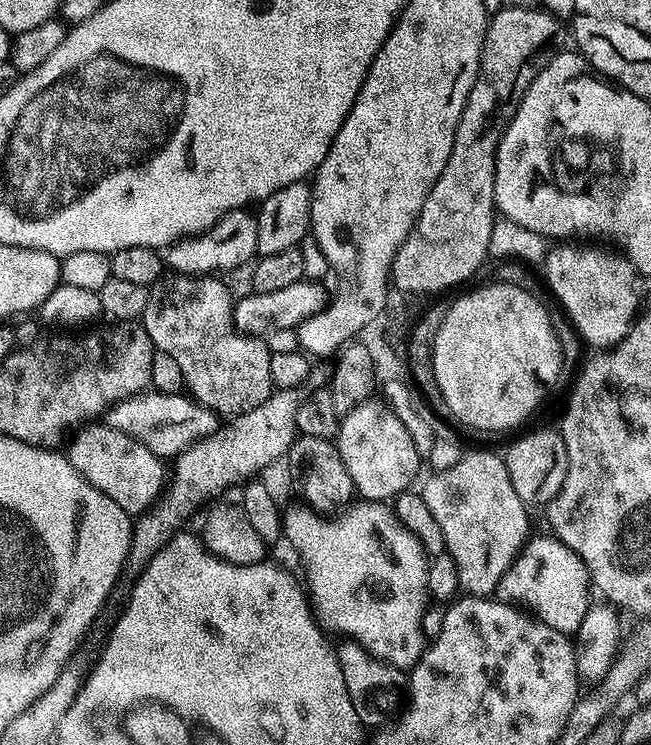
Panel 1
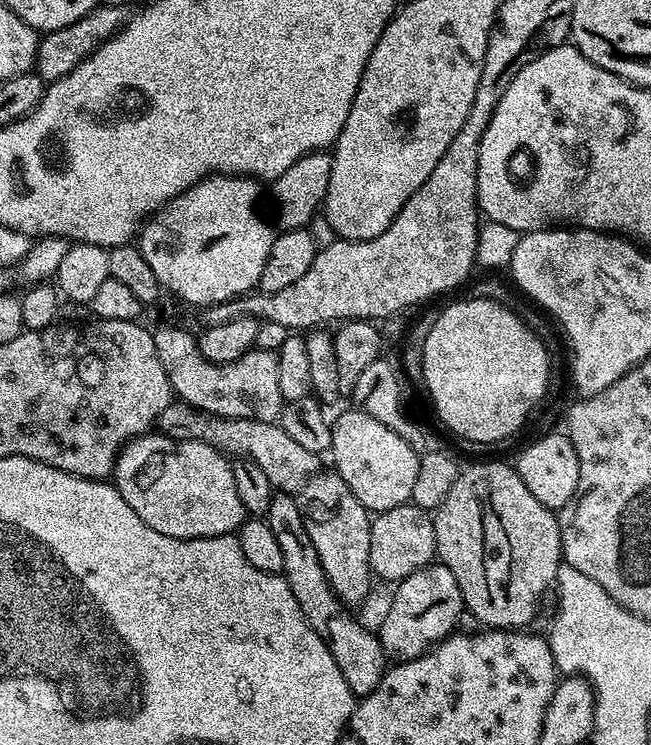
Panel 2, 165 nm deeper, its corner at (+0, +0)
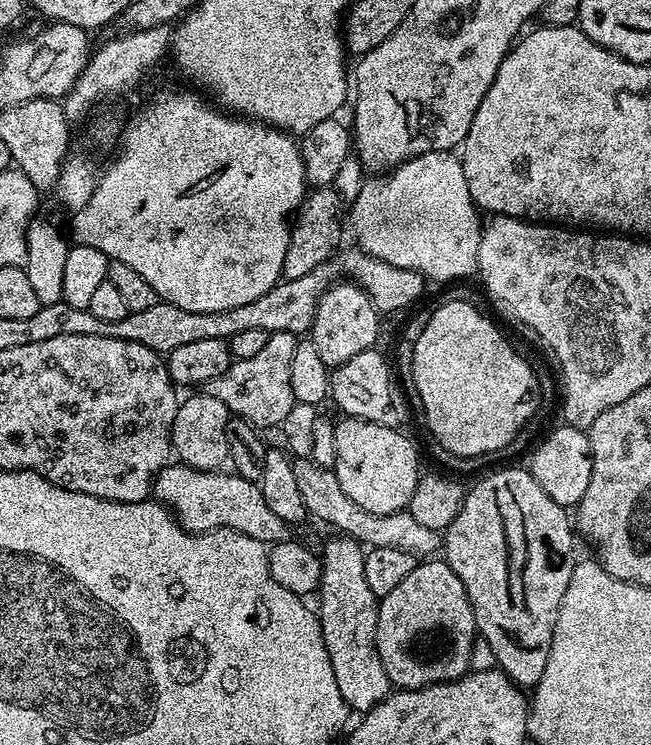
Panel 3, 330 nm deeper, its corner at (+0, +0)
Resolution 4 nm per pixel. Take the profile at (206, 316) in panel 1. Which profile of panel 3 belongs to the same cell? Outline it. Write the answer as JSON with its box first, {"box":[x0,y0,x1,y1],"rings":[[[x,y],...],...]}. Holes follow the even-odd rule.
{"box":[210,332,297,430],"rings":[[[273,332],[266,347],[254,358],[233,360],[231,366],[213,380],[210,392],[222,400],[233,417],[245,420],[257,430],[283,425],[286,414],[295,406],[294,389],[290,387],[290,362],[294,359],[297,333]]]}

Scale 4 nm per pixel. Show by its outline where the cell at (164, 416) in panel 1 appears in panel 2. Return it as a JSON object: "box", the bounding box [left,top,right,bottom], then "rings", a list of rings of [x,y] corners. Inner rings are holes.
{"box":[158,402,321,494],"rings":[[[173,402],[166,406],[166,410],[162,410],[158,428],[163,435],[169,436],[171,440],[201,440],[207,444],[214,445],[218,451],[227,454],[229,457],[252,460],[257,466],[261,467],[266,474],[266,478],[270,478],[273,489],[279,490],[284,494],[299,493],[304,484],[312,476],[316,475],[321,467],[321,457],[317,453],[305,450],[303,446],[298,446],[298,442],[294,442],[294,438],[290,438],[290,434],[286,434],[286,430],[282,430],[279,423],[276,422],[235,420],[225,416],[211,416],[208,412],[199,412],[197,408],[191,408],[189,404]]]}

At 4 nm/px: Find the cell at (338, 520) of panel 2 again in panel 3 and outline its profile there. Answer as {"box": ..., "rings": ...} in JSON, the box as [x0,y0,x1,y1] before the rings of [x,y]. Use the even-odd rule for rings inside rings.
{"box":[318,534,390,714],"rings":[[[332,534],[320,556],[322,578],[318,589],[318,619],[326,642],[326,654],[330,654],[330,666],[334,666],[338,690],[342,690],[342,698],[356,714],[368,712],[390,694],[388,675],[376,649],[378,597],[366,583],[365,555],[365,549],[357,540]]]}

